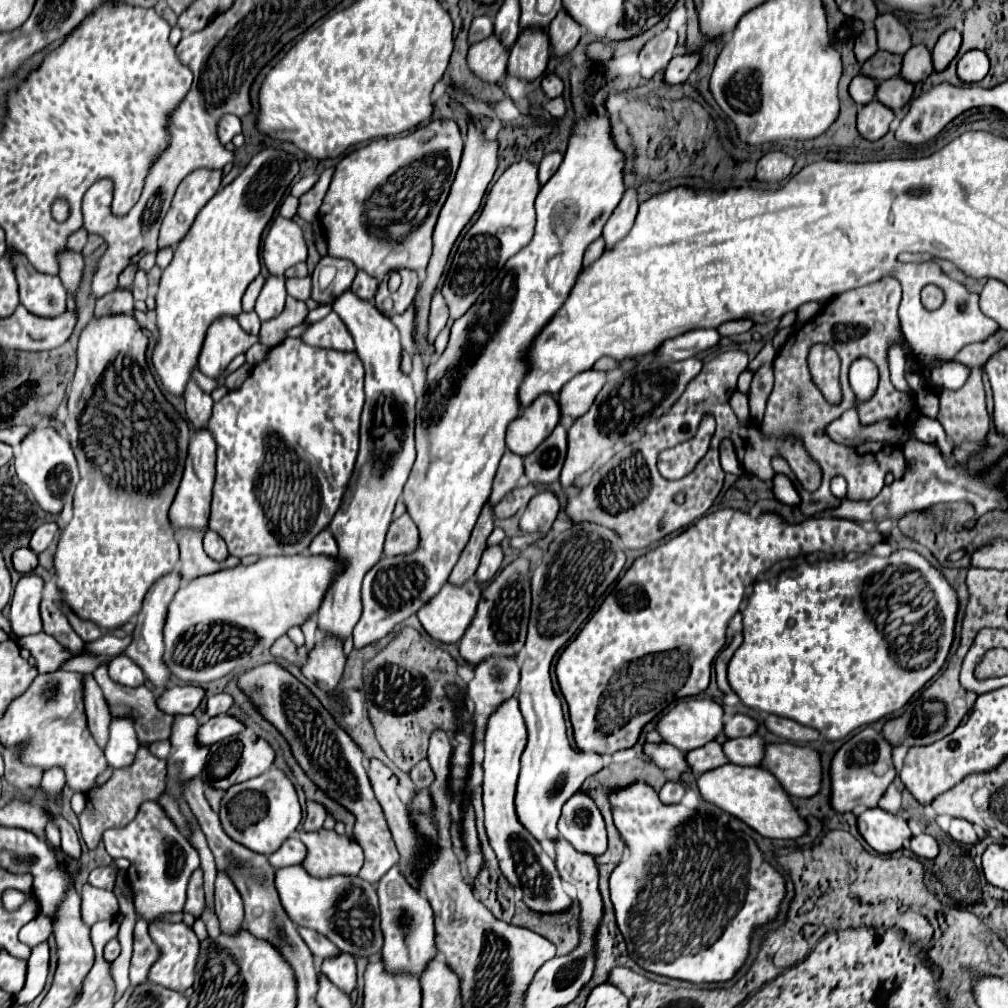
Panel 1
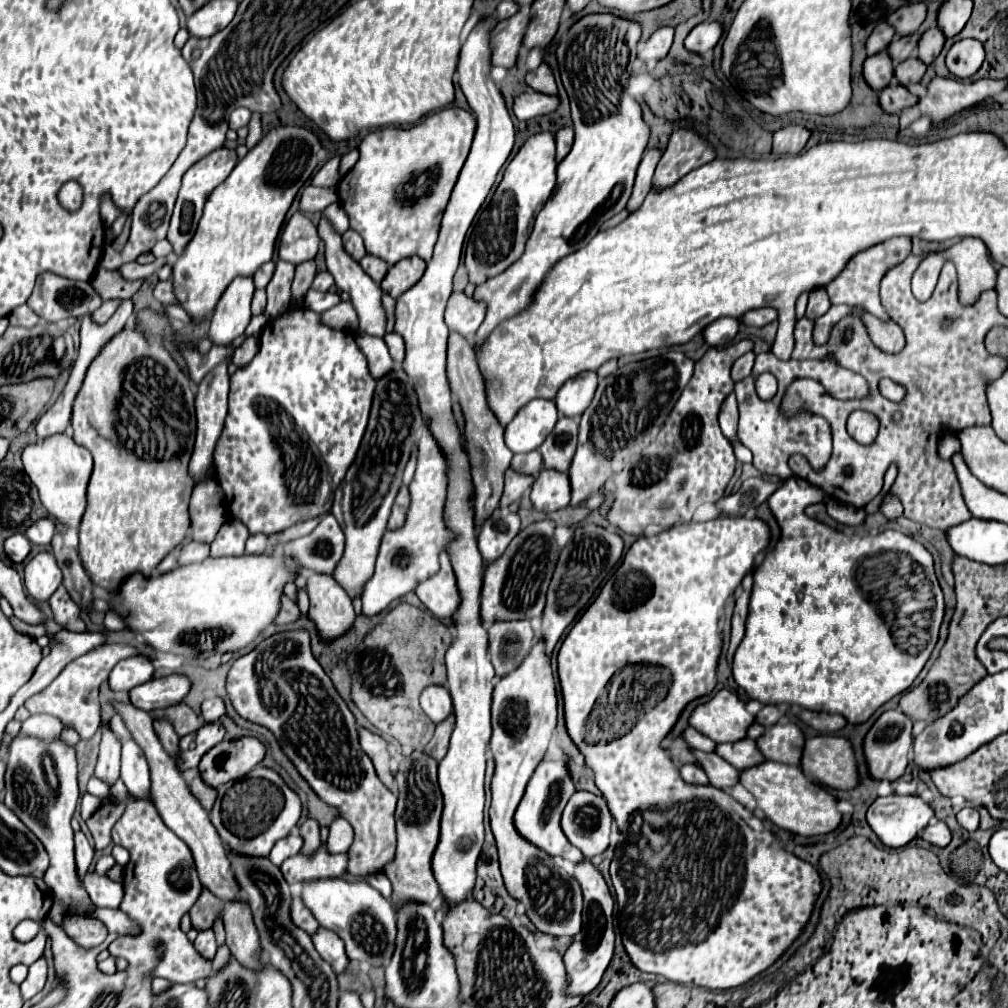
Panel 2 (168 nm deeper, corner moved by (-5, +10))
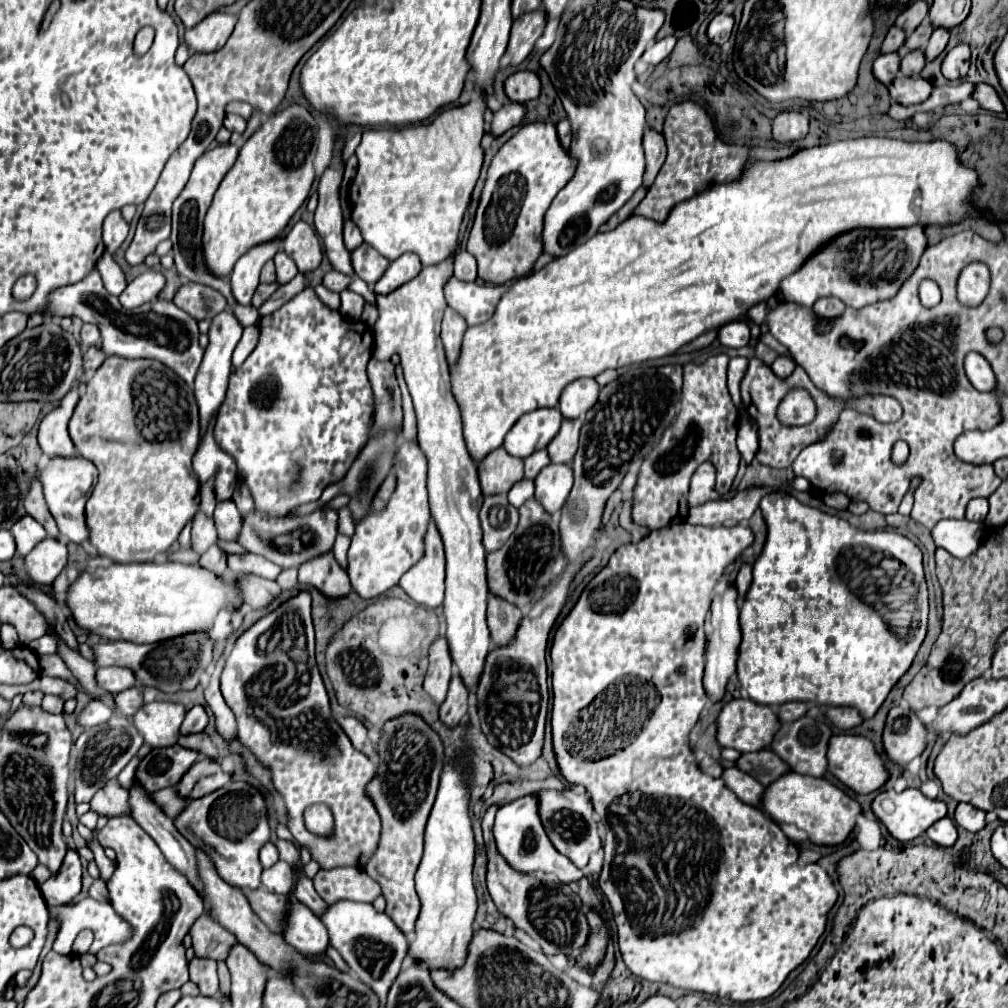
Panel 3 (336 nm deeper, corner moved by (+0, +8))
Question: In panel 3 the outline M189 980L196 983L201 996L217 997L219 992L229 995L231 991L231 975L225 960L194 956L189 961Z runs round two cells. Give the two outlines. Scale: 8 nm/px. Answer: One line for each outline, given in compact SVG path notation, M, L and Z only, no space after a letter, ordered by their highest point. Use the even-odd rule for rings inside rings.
M194 956L189 961L189 980L196 983L201 996L217 997L220 992L215 960Z
M217 960L217 973L219 976L219 989L224 995L229 995L231 991L231 975L228 971L225 960Z

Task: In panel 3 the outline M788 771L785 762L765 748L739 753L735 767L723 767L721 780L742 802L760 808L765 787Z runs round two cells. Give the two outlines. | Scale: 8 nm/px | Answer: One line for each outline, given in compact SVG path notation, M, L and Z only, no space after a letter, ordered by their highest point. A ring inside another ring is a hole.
M769 748L756 752L739 753L735 767L746 772L765 787L774 782L777 777L790 771L785 762L772 753Z
M723 767L721 780L742 802L759 808L761 807L760 801L765 786L760 784L759 781L754 780L752 776L746 772L742 772L738 767Z

